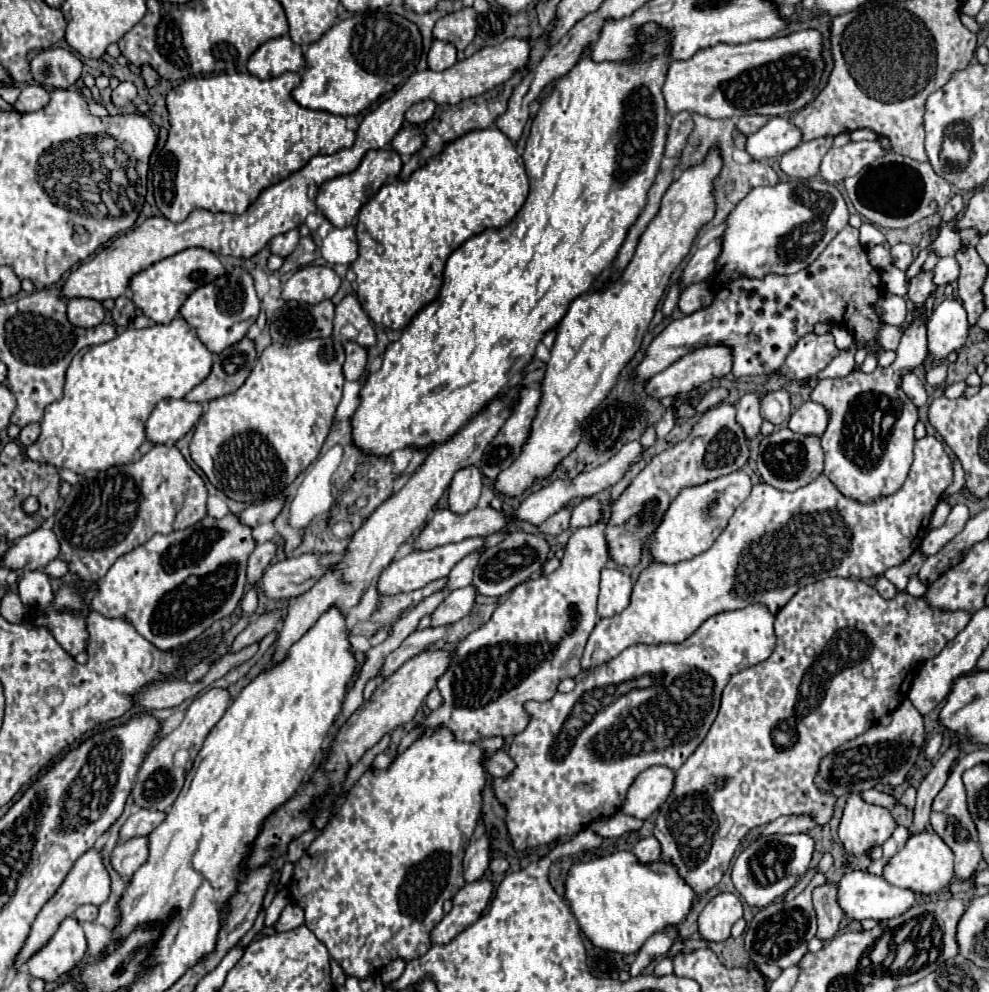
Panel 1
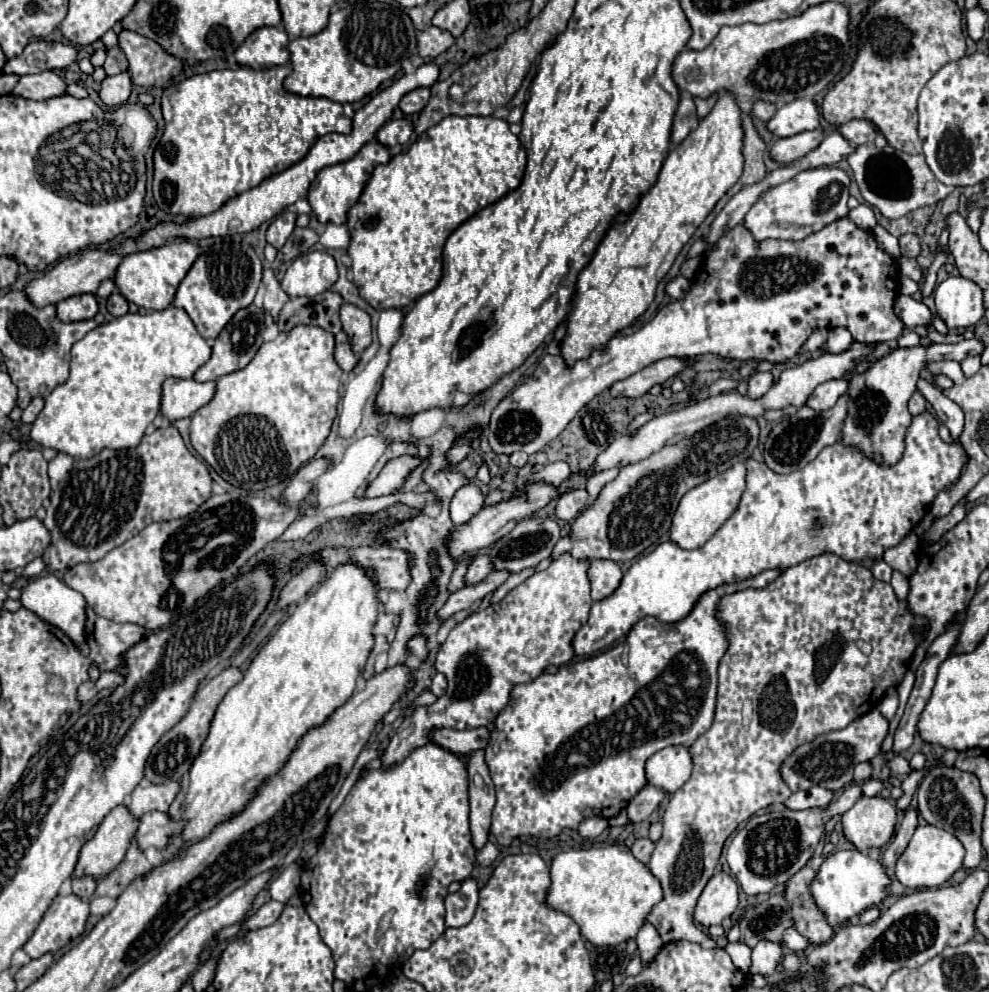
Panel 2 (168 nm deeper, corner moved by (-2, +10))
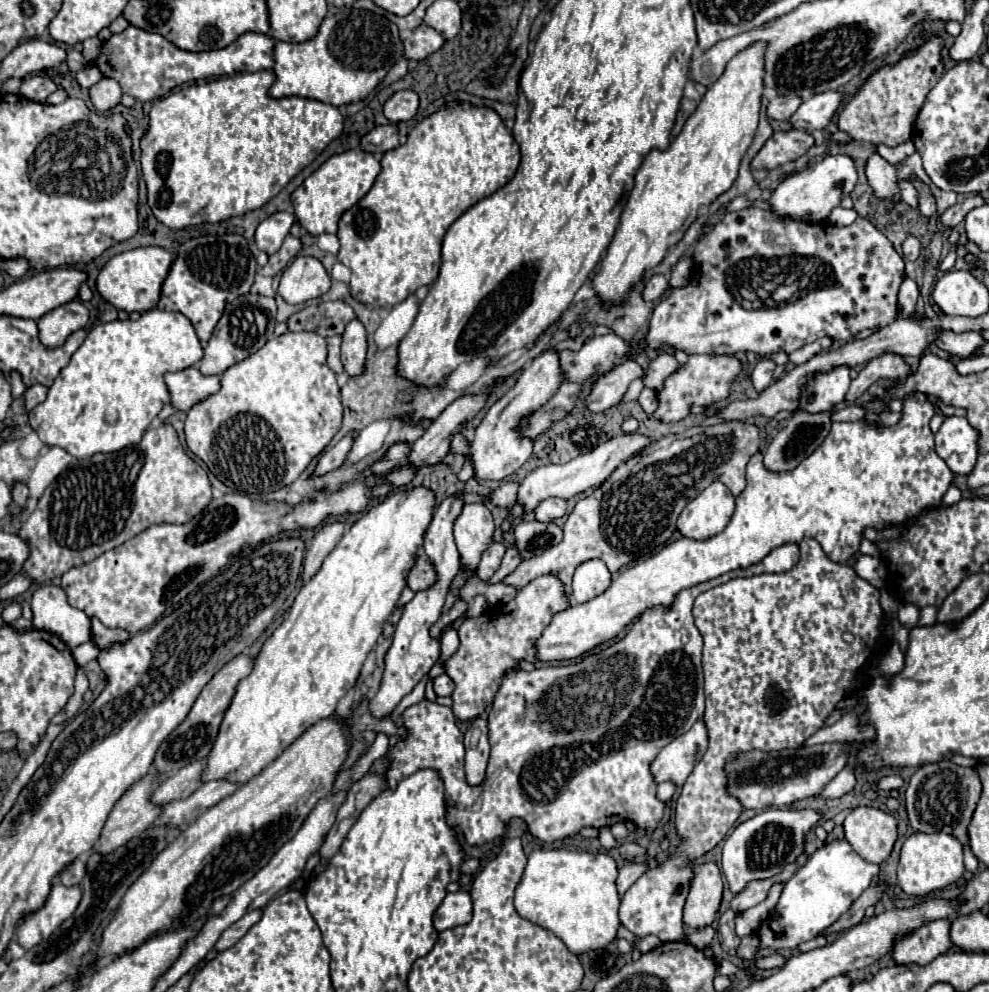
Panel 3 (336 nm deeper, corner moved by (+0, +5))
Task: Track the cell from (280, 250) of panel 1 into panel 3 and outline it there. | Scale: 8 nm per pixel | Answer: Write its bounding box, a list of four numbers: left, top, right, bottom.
[256,213,294,255]

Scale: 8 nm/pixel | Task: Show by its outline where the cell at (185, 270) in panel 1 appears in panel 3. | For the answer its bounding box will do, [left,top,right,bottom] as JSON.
[96,247,176,313]

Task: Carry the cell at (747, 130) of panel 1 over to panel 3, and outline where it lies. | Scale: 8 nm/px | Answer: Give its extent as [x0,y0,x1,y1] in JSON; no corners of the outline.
[766,97,802,121]

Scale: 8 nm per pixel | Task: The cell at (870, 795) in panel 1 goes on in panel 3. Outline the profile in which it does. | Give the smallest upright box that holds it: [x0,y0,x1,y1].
[722,809,824,893]

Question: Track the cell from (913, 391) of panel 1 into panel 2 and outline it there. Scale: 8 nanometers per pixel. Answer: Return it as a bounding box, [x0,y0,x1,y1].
[918,380,964,442]

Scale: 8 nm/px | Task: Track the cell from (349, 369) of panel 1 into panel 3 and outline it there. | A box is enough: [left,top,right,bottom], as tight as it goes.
[326,335,344,373]

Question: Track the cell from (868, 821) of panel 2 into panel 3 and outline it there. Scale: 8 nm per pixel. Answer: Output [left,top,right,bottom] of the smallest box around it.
[844,807,896,863]

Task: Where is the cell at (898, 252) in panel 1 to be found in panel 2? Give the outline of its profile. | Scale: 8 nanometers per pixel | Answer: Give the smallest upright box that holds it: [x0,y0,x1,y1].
[900,234,920,258]

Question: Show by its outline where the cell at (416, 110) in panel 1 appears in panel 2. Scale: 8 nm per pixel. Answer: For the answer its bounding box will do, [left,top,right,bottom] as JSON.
[398,88,430,116]

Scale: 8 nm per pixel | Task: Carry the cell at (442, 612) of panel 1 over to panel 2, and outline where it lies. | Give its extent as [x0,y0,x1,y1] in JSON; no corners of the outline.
[466,554,492,586]

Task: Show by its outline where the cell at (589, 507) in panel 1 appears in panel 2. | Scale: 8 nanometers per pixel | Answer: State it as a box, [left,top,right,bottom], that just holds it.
[556,490,590,522]

